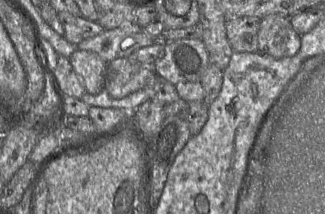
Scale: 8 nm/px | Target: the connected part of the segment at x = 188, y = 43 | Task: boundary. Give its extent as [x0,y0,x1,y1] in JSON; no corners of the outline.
[154,39,211,84]

